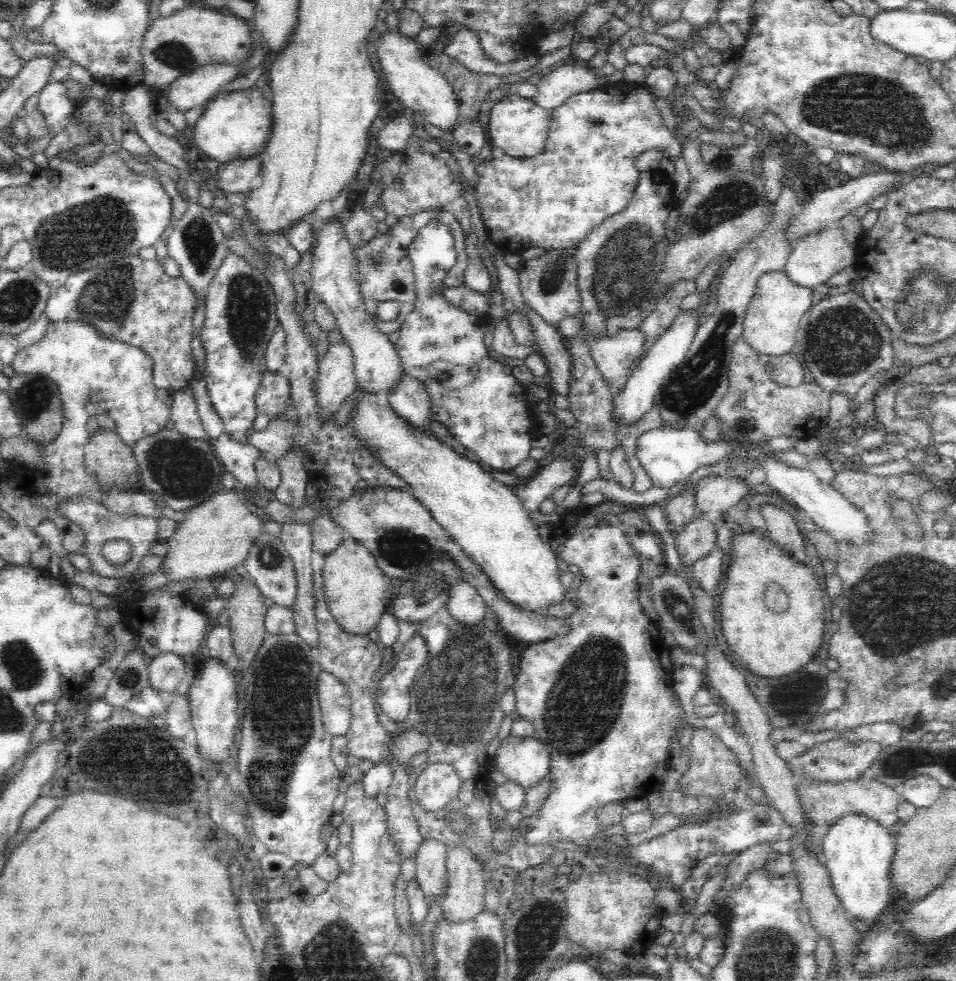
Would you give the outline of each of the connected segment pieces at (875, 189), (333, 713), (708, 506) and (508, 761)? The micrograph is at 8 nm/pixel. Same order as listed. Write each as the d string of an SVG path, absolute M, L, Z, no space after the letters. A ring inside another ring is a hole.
M882 169L879 172L867 172L856 179L850 179L850 182L838 186L838 188L830 188L830 190L824 190L824 192L818 192L812 196L812 200L808 204L804 204L804 208L798 208L796 216L792 218L792 222L788 224L785 230L785 236L789 245L796 243L796 240L802 240L812 234L822 231L826 226L834 225L840 222L840 220L846 215L860 215L860 213L866 209L872 200L876 200L878 196L882 196L890 186L897 186L909 177L908 172L892 171L888 169Z
M328 671L321 672L317 680L317 698L324 727L332 736L344 736L352 720L348 688Z
M710 476L696 486L696 504L701 512L710 510L725 513L749 494L748 480L730 476Z
M518 716L513 720L511 735L501 742L493 761L498 771L508 781L523 788L532 788L550 775L551 755L542 742L535 738L535 727L528 720Z

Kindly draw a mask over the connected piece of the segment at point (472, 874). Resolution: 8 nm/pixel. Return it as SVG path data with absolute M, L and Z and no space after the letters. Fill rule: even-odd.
M456 845L445 851L448 886L441 906L441 916L446 922L466 922L470 918L475 918L485 908L484 868L476 861L467 846Z

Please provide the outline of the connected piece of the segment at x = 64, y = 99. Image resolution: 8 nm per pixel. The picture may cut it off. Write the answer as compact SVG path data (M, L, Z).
M51 80L40 90L38 110L44 115L48 128L57 129L62 120L77 116L77 103L67 95L62 81Z

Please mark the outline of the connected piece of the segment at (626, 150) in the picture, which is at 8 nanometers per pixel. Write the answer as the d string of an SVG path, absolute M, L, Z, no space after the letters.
M620 79L619 81L609 81L605 85L599 85L596 90L584 92L584 94L576 94L566 100L566 104L562 104L551 112L549 131L545 140L544 150L540 154L534 155L532 158L514 158L504 155L501 158L494 159L488 157L475 166L476 186L473 188L473 195L478 202L482 222L486 227L487 238L494 243L496 250L502 255L518 254L521 255L529 248L542 248L545 251L560 251L569 247L576 248L586 236L596 227L598 227L607 217L623 212L630 204L635 188L639 179L639 170L636 168L635 160L639 154L648 150L656 149L667 156L669 160L676 160L682 154L682 140L675 136L664 125L661 112L654 104L654 96L645 86L643 82L629 82Z

